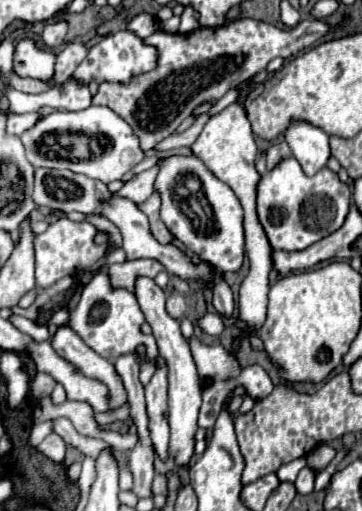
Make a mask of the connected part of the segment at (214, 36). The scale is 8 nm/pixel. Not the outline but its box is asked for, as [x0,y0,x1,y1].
[93,18,329,152]

